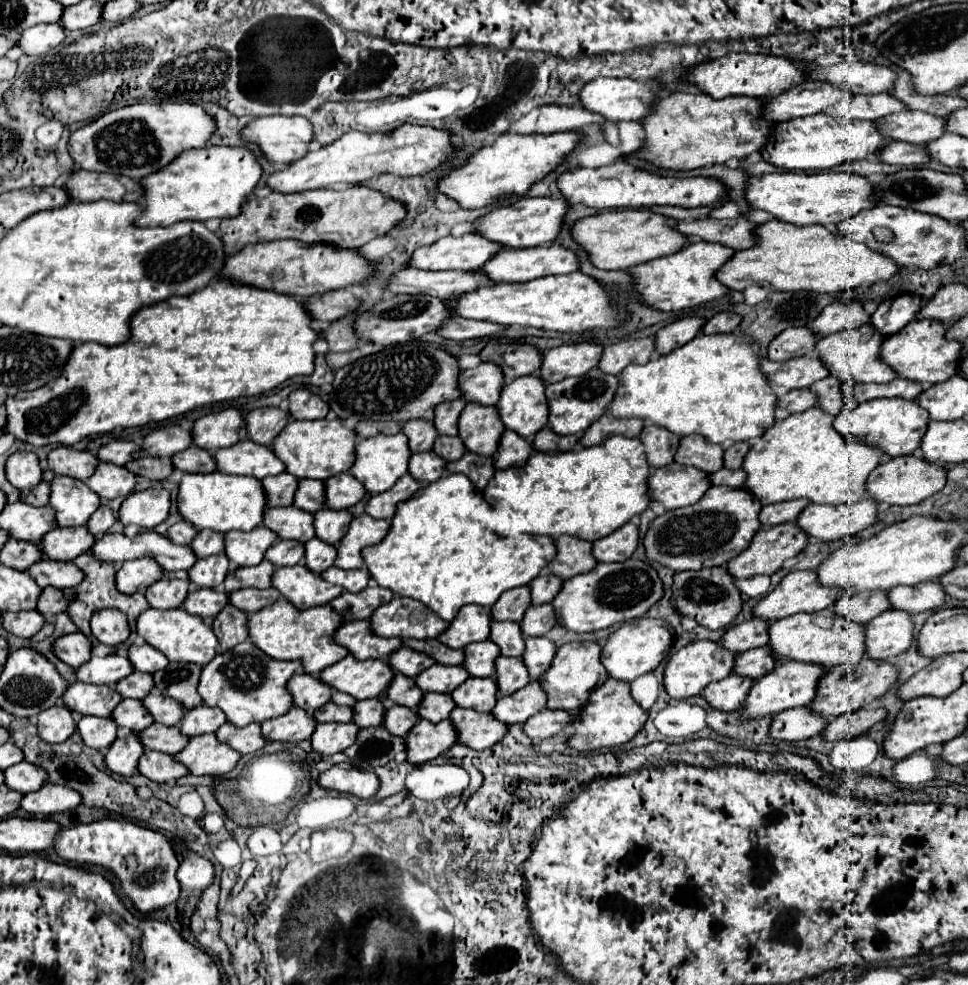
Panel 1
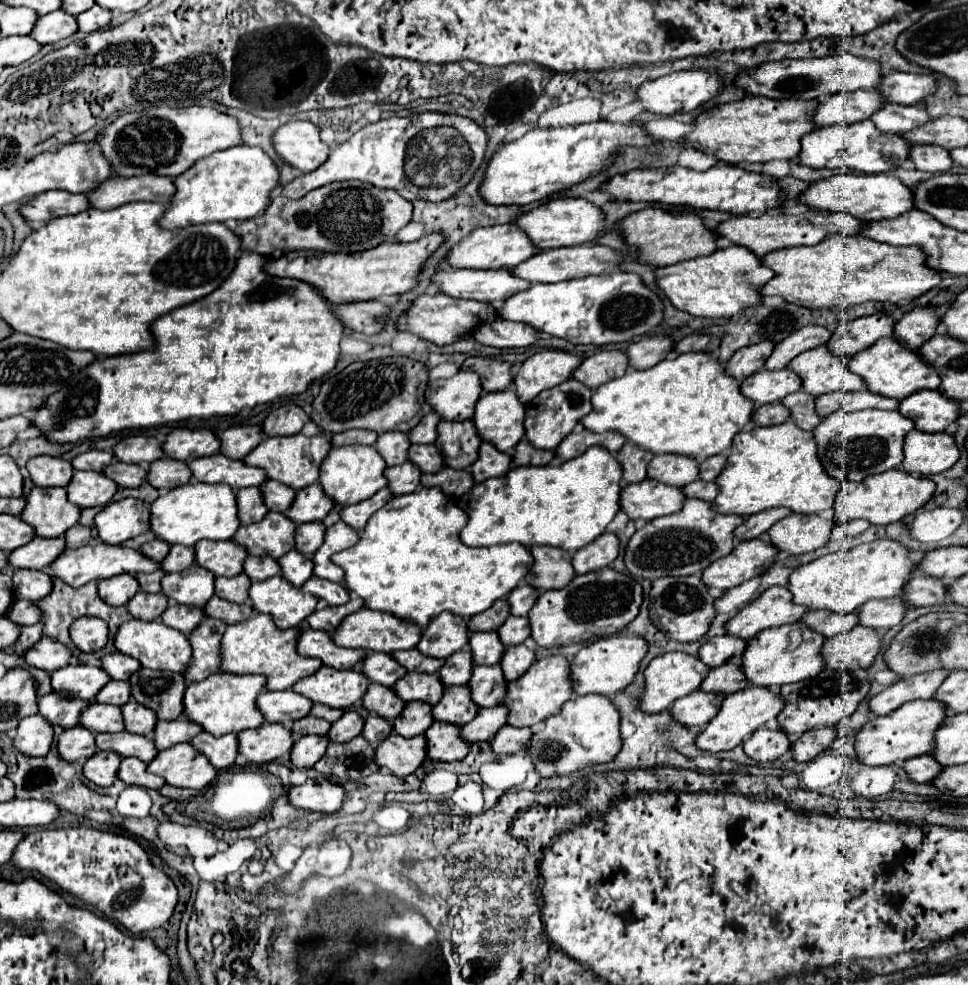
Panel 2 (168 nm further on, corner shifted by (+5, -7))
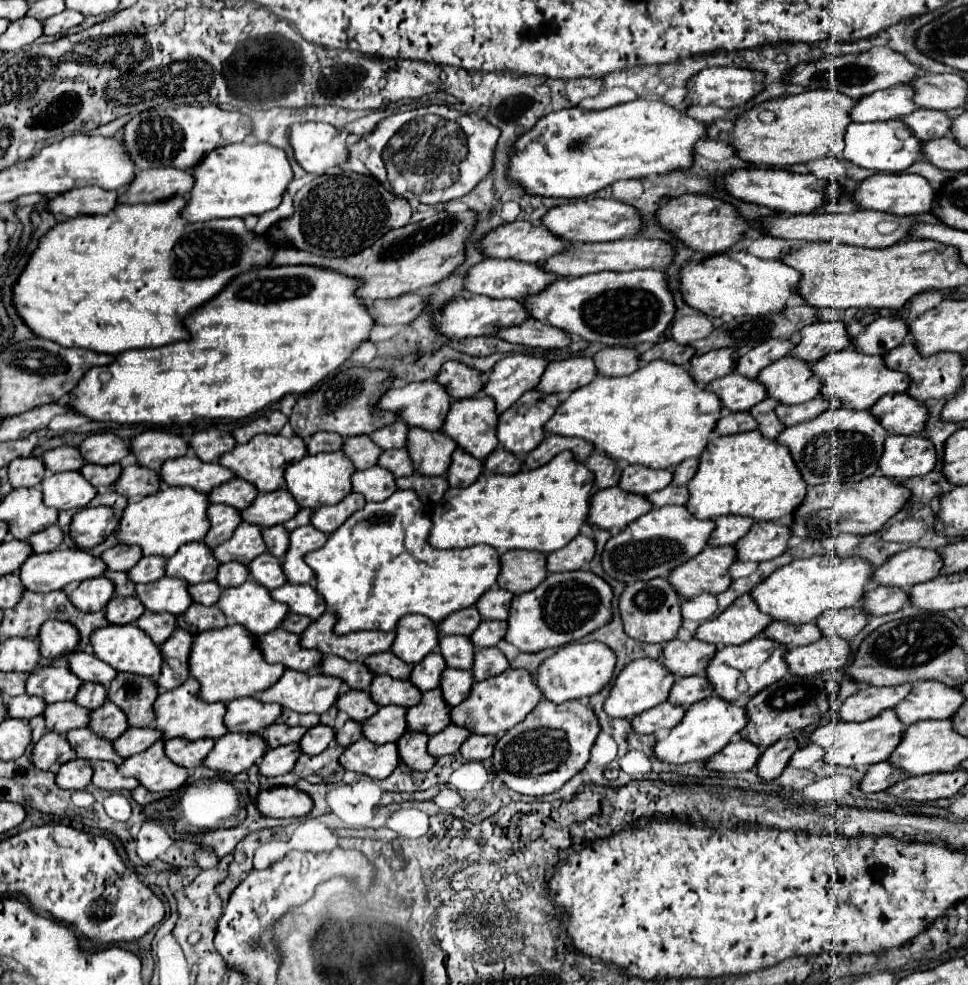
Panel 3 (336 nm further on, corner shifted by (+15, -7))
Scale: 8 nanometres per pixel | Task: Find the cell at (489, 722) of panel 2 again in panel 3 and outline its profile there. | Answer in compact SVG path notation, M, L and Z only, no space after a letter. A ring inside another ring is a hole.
M450 724L448 728L444 728L442 732L434 734L428 742L428 752L432 756L446 756L446 754L454 754L458 752L460 744L470 736L470 730L466 730L464 726L456 726Z

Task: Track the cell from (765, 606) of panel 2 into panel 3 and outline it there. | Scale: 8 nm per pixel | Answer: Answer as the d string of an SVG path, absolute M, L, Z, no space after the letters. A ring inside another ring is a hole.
M744 594L720 616L704 622L698 628L696 638L716 646L744 644L752 640L756 634L762 634L770 622L772 622L772 616L760 612L752 596Z

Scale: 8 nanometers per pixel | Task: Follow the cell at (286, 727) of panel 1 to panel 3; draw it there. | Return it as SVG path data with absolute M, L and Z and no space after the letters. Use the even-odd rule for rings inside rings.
M228 732L216 740L216 746L208 754L208 760L204 760L204 766L216 772L240 774L256 764L266 754L266 748L268 744L260 734Z

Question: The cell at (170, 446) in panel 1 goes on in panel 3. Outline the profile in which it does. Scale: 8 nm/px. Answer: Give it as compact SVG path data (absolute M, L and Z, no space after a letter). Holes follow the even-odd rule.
M104 432L104 434L92 434L80 444L82 458L90 464L110 466L120 462L130 454L130 446L116 434Z

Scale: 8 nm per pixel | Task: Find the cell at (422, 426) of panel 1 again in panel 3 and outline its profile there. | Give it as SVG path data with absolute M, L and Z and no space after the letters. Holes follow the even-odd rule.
M352 436L352 438L346 438L342 450L350 456L350 460L356 466L356 470L366 470L366 468L376 466L380 454L384 452L380 446L374 444L374 440L370 436Z

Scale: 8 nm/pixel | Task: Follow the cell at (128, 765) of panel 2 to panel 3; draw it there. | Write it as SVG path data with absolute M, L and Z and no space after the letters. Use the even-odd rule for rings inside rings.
M96 760L96 762L92 762L92 766L94 766L92 784L102 790L116 792L116 790L134 790L136 786L140 786L140 782L136 778L124 778L118 772L118 766L112 762Z

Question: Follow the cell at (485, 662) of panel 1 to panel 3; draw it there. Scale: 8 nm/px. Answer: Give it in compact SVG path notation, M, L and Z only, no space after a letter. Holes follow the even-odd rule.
M432 652L422 662L414 664L414 672L410 676L410 682L416 684L416 688L420 688L422 692L438 688L446 668L448 666L446 666L444 656L440 652Z

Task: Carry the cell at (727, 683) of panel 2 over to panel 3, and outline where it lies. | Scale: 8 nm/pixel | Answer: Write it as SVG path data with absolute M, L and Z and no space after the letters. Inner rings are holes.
M688 676L688 678L676 680L668 700L678 706L692 706L712 694L714 694L714 690L706 676Z

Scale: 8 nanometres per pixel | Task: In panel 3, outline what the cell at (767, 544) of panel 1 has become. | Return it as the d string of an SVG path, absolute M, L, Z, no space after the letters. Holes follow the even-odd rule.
M708 546L704 552L676 568L668 580L674 584L674 588L678 588L682 598L692 598L704 592L720 594L732 584L728 568L734 562L734 546Z

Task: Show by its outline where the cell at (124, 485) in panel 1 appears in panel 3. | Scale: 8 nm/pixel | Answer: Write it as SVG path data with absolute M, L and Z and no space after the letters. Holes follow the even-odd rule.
M80 472L46 474L46 478L42 480L42 492L44 502L56 510L70 510L70 508L78 510L78 506L86 508L90 500L96 496L96 488Z

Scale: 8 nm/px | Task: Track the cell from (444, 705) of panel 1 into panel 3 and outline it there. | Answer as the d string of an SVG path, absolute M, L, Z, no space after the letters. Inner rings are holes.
M382 706L376 716L362 722L364 738L374 744L398 742L400 736L408 730L406 712L408 710L404 706Z

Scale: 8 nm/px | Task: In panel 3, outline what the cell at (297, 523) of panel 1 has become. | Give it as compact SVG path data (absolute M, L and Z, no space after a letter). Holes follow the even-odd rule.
M242 522L230 540L214 548L214 556L220 562L238 560L242 564L250 564L256 556L264 552L266 552L266 542L262 538L262 528L248 522Z

